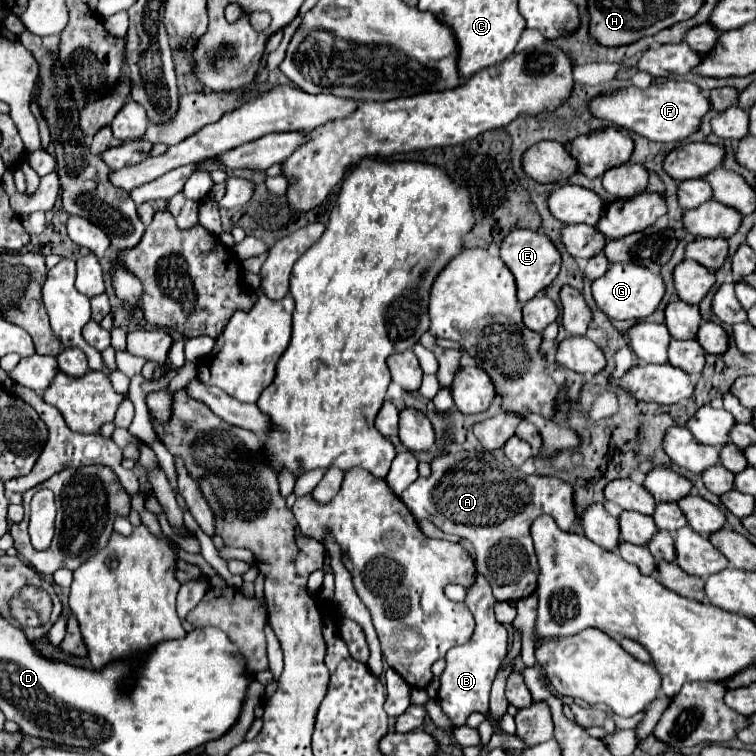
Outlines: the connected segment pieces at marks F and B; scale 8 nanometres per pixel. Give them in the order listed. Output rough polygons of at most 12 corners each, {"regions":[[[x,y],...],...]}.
{"regions":[[[695,84],[629,86],[587,102],[593,118],[679,142],[711,106]],[[483,576],[465,598],[473,638],[445,656],[437,702],[456,726],[487,716],[507,630]]]}

